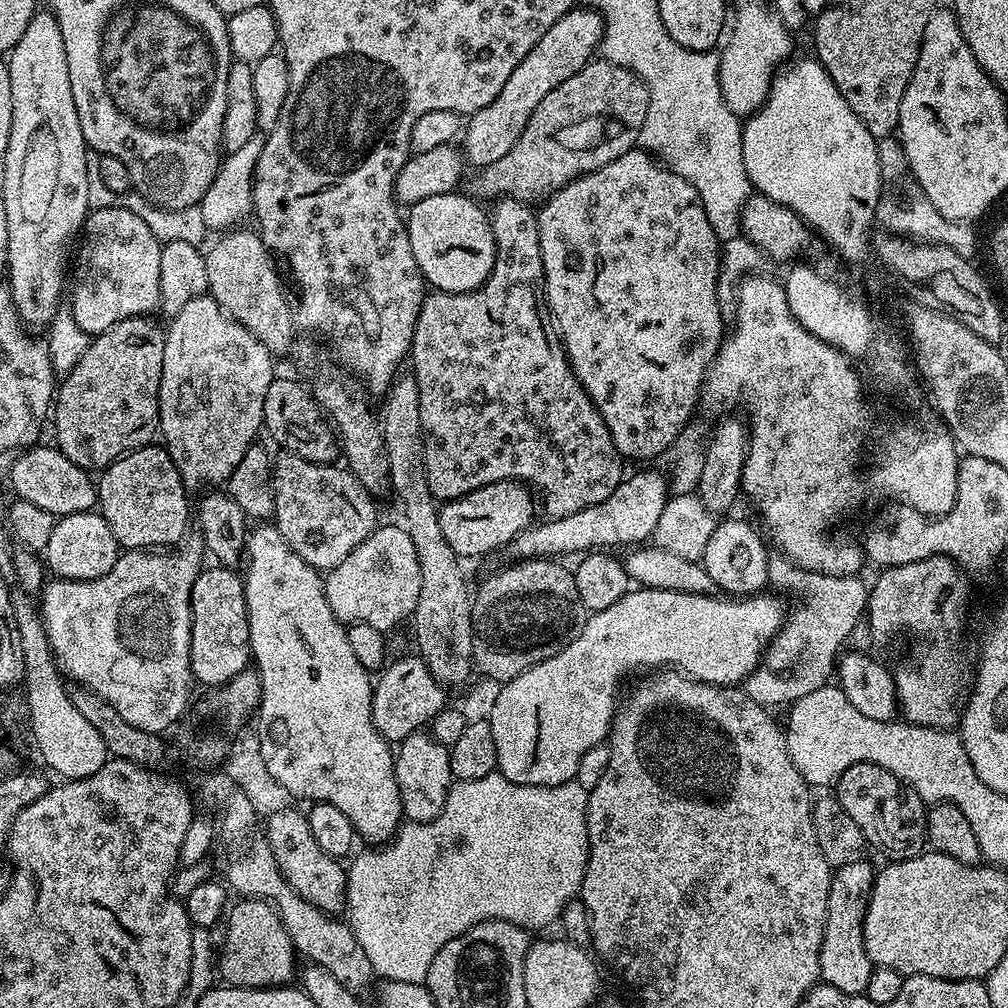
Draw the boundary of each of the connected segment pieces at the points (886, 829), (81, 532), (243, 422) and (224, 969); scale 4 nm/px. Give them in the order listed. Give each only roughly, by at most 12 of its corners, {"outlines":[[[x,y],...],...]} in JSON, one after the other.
{"outlines":[[[880,764],[836,779],[869,845],[920,855],[925,801]],[[99,511],[59,517],[42,553],[61,580],[105,576],[121,549]],[[205,294],[164,337],[160,427],[185,489],[262,432],[273,355]],[[264,900],[227,909],[218,976],[283,988],[296,947]]]}

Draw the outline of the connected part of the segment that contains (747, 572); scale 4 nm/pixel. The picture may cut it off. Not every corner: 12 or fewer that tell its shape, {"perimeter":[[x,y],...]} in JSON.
{"perimeter":[[721,519],[702,563],[721,593],[743,598],[767,585],[765,537]]}

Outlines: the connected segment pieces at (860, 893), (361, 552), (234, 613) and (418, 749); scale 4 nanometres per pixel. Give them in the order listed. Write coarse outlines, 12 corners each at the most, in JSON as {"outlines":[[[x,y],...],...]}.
{"outlines":[[[864,858],[831,875],[819,979],[866,990],[874,967],[864,915],[874,868]],[[377,526],[323,582],[341,624],[385,634],[416,610],[403,527]],[[243,579],[192,584],[193,677],[222,686],[250,662]],[[427,731],[395,749],[404,816],[444,809],[454,783],[448,748]]]}

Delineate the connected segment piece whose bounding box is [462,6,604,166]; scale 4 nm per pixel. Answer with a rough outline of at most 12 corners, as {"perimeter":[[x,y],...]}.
{"perimeter":[[573,6],[467,117],[467,163],[502,158],[538,102],[593,59],[604,17]]}

